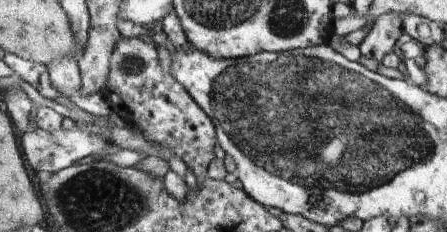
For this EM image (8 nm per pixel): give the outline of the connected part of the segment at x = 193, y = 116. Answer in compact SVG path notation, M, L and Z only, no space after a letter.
M122 37L118 39L111 60L111 71L103 94L111 102L115 117L123 122L131 122L140 131L147 132L148 137L158 141L161 145L170 147L174 154L181 156L189 167L192 167L197 175L197 180L209 173L210 162L214 154L214 146L219 144L217 128L213 118L206 114L205 109L194 100L194 97L176 80L170 73L164 72L158 62L157 45L144 42L142 38Z

